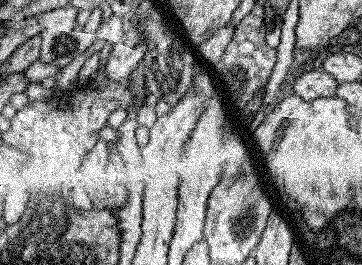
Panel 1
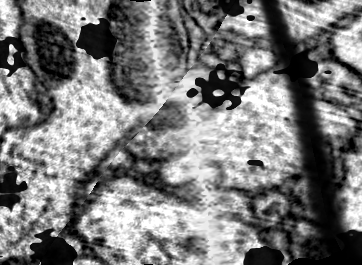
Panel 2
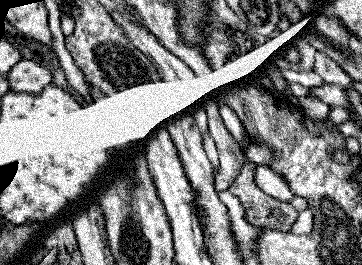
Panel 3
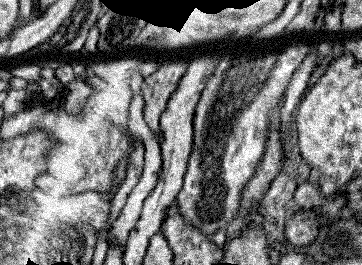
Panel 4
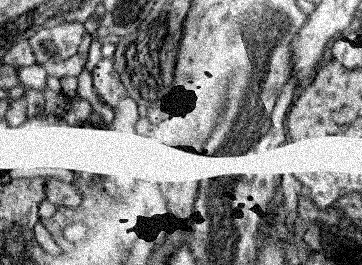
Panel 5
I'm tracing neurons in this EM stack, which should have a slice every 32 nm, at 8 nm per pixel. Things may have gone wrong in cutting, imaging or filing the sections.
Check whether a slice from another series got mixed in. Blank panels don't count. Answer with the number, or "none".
2

